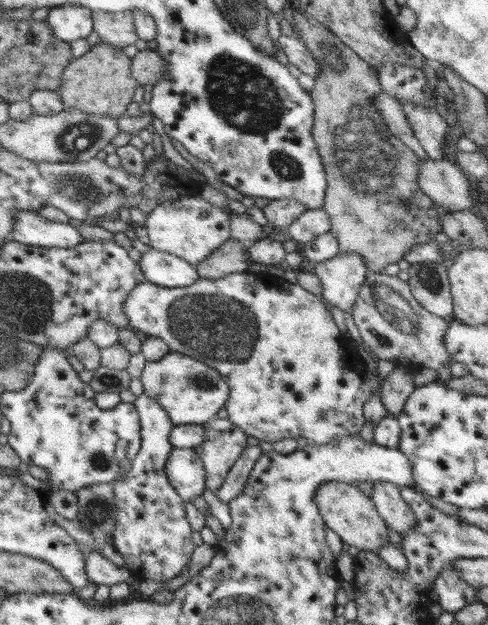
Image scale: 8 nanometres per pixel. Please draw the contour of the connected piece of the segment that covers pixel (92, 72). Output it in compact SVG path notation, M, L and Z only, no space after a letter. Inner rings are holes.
M102 41L90 46L82 57L73 58L63 70L62 82L57 92L65 109L76 108L86 115L105 115L115 118L124 115L137 89L136 80L130 75L130 61L122 48Z

